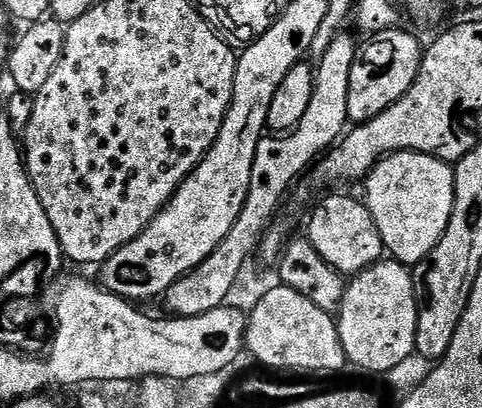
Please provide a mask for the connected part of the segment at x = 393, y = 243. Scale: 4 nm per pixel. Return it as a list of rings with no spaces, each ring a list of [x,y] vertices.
[[[400,150],[397,154],[388,154],[373,167],[365,179],[366,186],[365,201],[377,224],[377,232],[381,232],[384,251],[392,259],[402,262],[408,268],[418,266],[425,256],[433,252],[433,248],[439,243],[449,224],[449,216],[453,212],[455,199],[454,169],[440,158],[418,154],[412,150]]]

